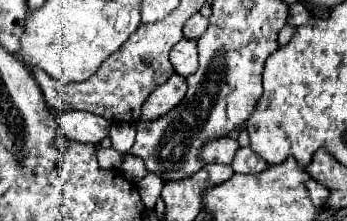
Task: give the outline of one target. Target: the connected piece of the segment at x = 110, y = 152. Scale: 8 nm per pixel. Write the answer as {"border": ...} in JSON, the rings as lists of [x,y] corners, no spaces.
{"border":[[[95,146],[97,148],[97,160],[101,168],[119,168],[123,154],[117,152],[115,148],[103,148],[103,146]]]}

